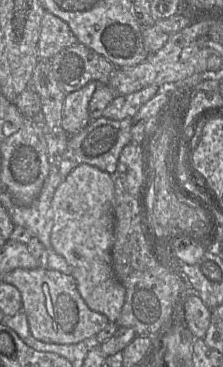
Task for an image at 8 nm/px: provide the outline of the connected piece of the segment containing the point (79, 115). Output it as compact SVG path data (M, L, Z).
M90 81L81 89L66 94L61 127L69 136L78 134L90 123L89 103L96 88L97 81Z

